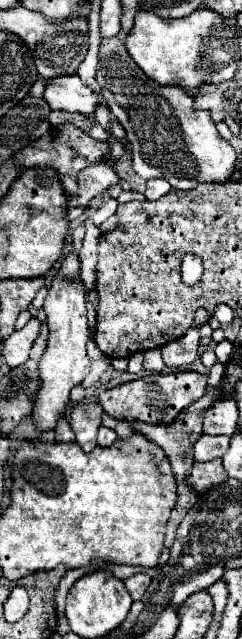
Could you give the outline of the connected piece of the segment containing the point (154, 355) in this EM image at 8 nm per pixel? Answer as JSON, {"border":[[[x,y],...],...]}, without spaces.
{"border":[[[147,349],[147,351],[143,351],[143,355],[145,355],[145,363],[143,365],[145,365],[147,371],[161,371],[165,367],[159,349]]]}

